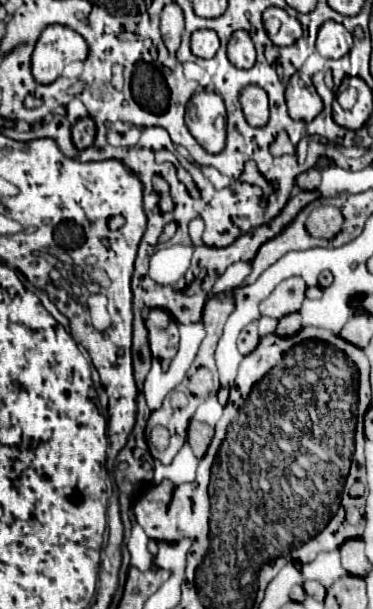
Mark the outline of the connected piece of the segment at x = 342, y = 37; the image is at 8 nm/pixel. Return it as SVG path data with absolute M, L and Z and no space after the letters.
M325 22L318 31L316 50L324 58L342 58L353 46L353 35L342 24Z

